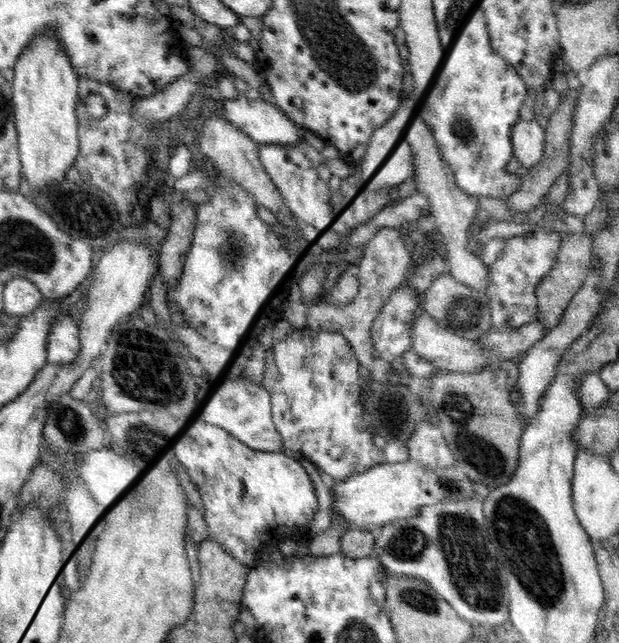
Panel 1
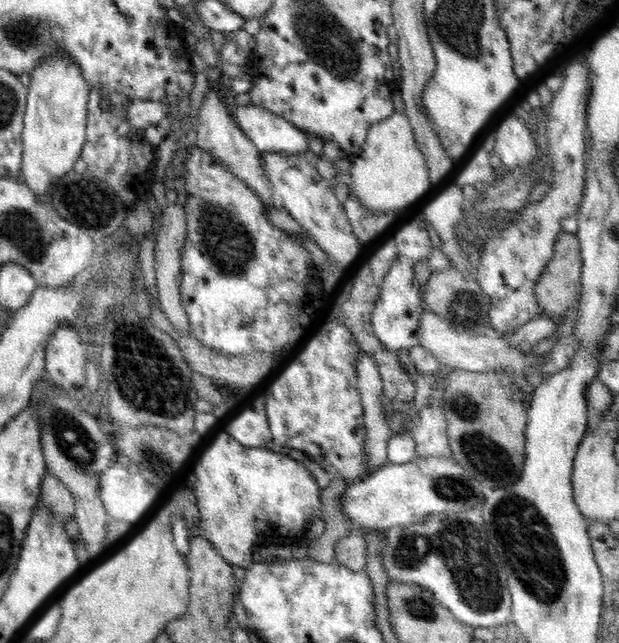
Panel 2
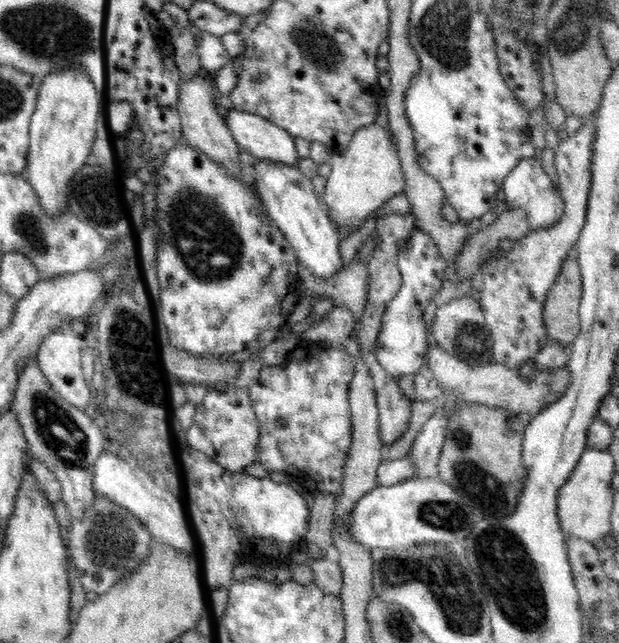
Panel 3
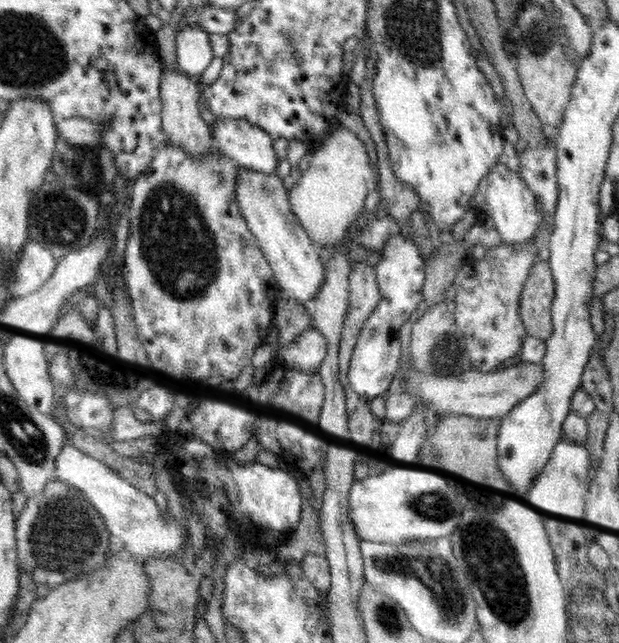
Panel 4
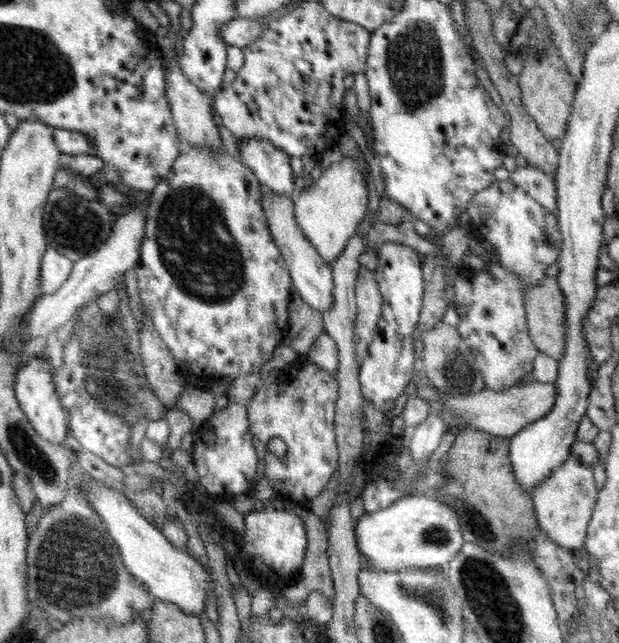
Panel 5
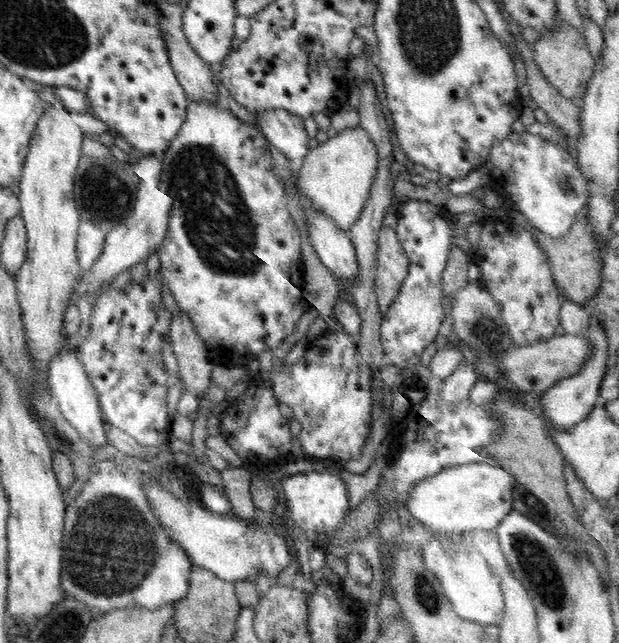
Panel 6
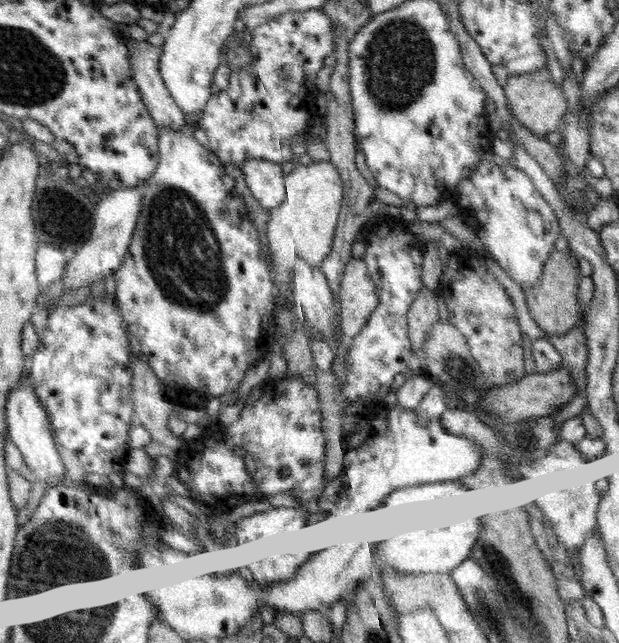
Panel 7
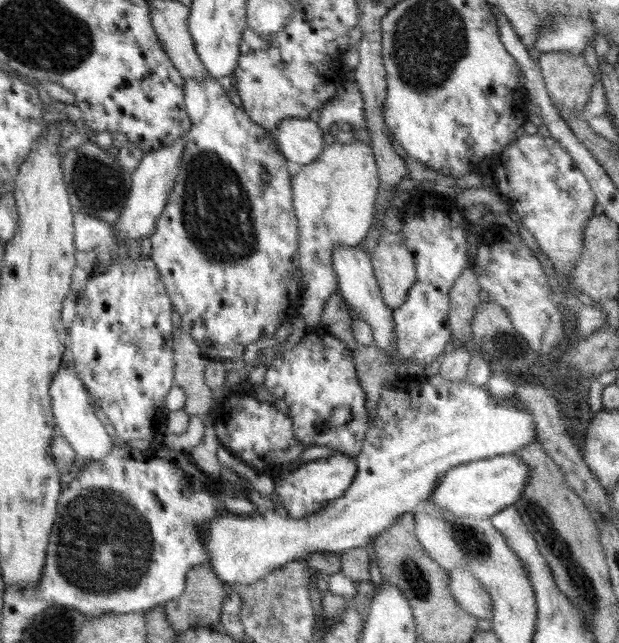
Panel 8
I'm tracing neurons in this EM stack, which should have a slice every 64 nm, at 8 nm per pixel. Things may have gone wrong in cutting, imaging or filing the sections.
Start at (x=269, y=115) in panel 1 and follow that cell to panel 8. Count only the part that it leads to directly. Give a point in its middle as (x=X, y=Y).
(x=300, y=140)

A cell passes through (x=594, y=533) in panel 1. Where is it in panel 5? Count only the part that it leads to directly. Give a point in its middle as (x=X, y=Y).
(x=564, y=502)

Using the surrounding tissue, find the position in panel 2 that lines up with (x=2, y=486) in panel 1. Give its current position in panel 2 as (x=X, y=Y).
(x=12, y=503)

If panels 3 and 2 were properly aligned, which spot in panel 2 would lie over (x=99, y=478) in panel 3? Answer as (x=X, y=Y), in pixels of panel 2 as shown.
(x=111, y=489)

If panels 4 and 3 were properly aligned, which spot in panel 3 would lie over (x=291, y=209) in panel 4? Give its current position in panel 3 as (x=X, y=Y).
(x=317, y=204)

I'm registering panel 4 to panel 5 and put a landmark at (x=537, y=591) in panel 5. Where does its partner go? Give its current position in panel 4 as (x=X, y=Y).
(x=540, y=560)

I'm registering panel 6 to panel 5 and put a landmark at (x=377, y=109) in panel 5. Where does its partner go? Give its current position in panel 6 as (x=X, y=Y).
(x=392, y=65)

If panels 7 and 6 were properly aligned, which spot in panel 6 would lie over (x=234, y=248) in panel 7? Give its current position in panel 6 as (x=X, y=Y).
(x=260, y=200)

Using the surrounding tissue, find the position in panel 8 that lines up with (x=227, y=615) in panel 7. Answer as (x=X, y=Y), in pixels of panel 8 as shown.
(x=264, y=555)

